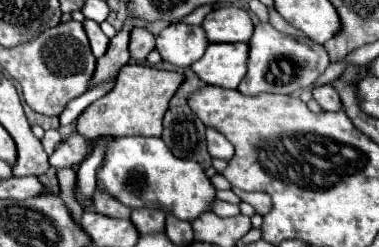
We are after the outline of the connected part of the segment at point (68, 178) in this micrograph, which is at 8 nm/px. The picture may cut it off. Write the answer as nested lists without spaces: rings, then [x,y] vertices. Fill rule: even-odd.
[[[57,170],[57,180],[59,180],[59,188],[61,188],[61,198],[65,200],[65,204],[71,208],[71,214],[75,220],[79,220],[79,216],[83,214],[81,204],[75,200],[73,196],[73,184],[75,184],[75,172],[73,170]]]

